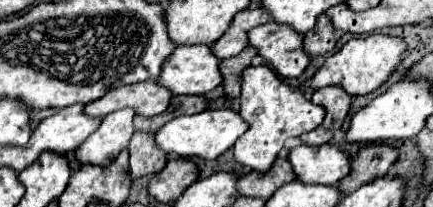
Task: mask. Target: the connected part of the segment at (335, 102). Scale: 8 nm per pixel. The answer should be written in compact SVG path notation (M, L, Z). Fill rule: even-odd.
M338 87L316 89L312 95L312 103L324 107L326 117L314 131L302 135L300 141L310 147L320 147L320 145L328 143L332 139L332 135L342 127L342 123L348 115L348 109L350 109L350 101L352 101L352 97L346 95L344 89L338 89Z

